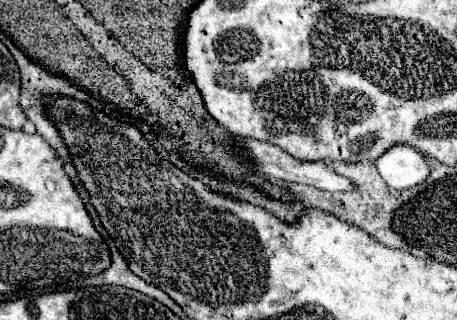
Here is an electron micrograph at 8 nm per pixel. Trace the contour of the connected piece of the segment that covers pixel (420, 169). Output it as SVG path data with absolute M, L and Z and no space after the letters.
M394 144L374 164L384 182L398 190L412 188L430 174L424 156L410 144Z

